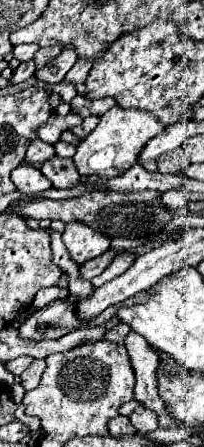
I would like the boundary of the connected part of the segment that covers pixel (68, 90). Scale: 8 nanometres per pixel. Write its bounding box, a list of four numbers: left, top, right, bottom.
[37,82,77,104]

